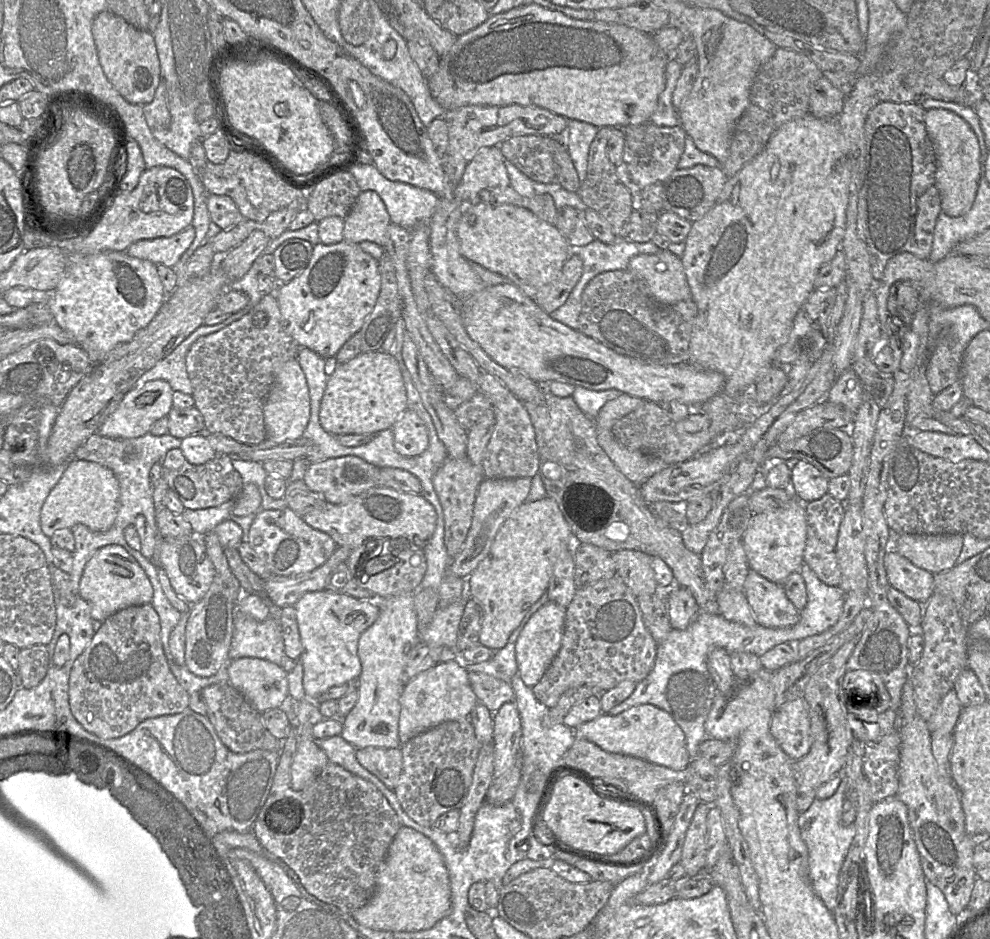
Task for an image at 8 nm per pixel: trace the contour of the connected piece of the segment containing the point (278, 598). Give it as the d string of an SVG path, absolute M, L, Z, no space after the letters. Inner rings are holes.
M344 546L337 547L323 565L308 573L296 576L272 575L268 579L263 579L267 597L273 605L282 608L294 605L308 592L325 590L329 574L340 563L347 561L352 550Z

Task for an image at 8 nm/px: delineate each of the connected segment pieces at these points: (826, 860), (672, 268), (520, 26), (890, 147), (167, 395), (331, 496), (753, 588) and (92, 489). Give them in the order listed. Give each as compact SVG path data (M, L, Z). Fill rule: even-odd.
M843 777L836 792L827 799L814 799L810 807L799 814L800 835L808 849L808 875L815 894L833 912L837 904L839 873L856 833L855 824L841 824L848 778Z
M668 250L637 255L627 270L647 284L652 298L660 305L692 300L681 258Z
M527 4L491 15L475 29L458 36L452 48L440 57L437 71L427 78L427 81L431 95L446 111L468 105L507 106L518 104L544 108L566 119L587 122L598 128L625 128L650 122L650 117L657 108L658 97L665 88L665 70L669 59L670 56L657 45L652 34L622 24L574 19L559 11L550 10L537 4Z
M881 102L874 109L871 110L866 120L866 124L865 124L866 176L865 176L863 188L859 196L859 215L860 215L862 228L864 230L864 235L866 237L866 242L870 255L871 274L876 282L882 278L887 262L892 257L900 253L908 252L920 259L929 259L930 257L934 228L939 213L941 212L941 197L939 190L936 186L936 179L935 179L935 173L936 173L935 150L932 140L926 129L925 115L926 115L926 110L924 110L924 108L919 104L919 102L907 103L907 104L898 104L894 102Z
M165 380L147 382L140 389L130 390L117 408L107 417L98 432L112 438L137 438L149 433L151 426L160 418L168 416L173 408L173 390Z
M343 456L309 464L304 481L329 504L339 505L378 487L378 470L357 456Z
M749 569L743 591L758 625L785 628L799 621L800 612L786 596L783 585Z
M72 457L42 506L41 529L48 537L52 537L59 529L70 529L76 524L83 524L95 532L105 532L113 526L119 504L120 486L112 470L95 462Z

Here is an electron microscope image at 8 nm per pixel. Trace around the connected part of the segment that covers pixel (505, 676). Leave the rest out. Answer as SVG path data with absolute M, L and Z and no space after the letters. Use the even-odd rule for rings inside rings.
M524 616L519 626L511 633L507 644L503 648L495 650L496 652L491 659L478 664L467 664L467 672L481 672L505 682L510 682L512 677L518 674L515 643L530 618Z

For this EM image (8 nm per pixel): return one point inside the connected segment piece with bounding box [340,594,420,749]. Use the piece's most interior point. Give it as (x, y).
(382, 649)

